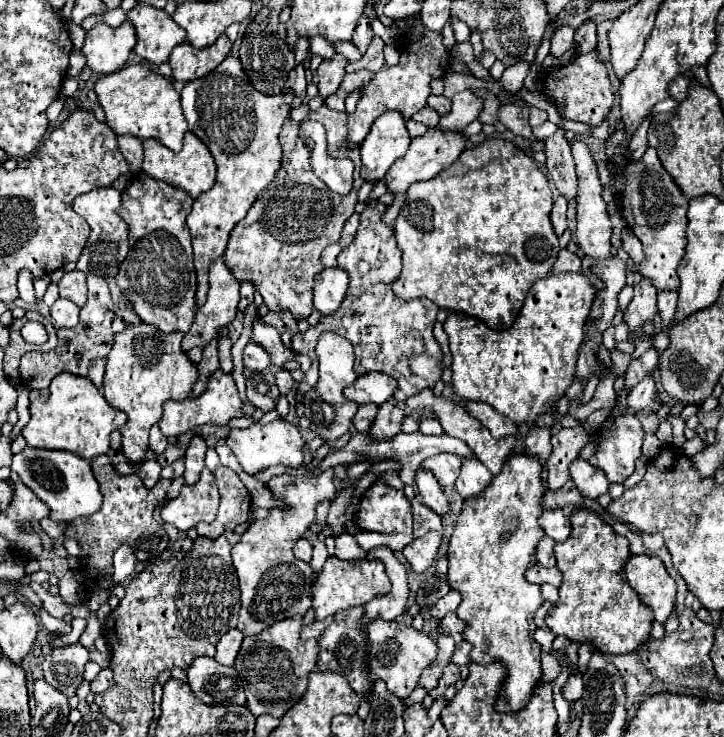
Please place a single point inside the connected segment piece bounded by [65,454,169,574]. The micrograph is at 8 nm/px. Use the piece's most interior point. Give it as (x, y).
(126, 517)

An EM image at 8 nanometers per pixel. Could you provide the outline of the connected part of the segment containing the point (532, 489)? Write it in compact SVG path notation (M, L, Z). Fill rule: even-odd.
M517 454L507 460L507 466L509 468L503 468L501 474L493 478L491 488L487 488L487 492L483 492L479 500L467 500L463 504L463 510L459 514L459 520L455 524L449 542L447 584L451 590L457 590L463 596L457 608L457 616L467 626L467 630L463 630L463 638L473 646L469 654L471 662L475 664L503 662L507 668L507 676L501 684L495 710L503 714L515 714L531 700L531 694L541 676L541 644L533 638L533 632L537 630L533 614L541 606L543 596L539 592L539 586L529 584L525 580L525 570L535 564L537 560L535 546L545 532L539 528L537 522L539 516L543 514L543 508L539 508L539 500L543 498L539 464L535 464L535 460L531 460L531 456L527 454Z

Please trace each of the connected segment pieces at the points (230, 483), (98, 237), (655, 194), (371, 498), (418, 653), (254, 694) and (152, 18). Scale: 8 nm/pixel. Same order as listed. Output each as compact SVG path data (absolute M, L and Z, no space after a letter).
M219 466L213 472L213 476L217 480L217 488L221 494L219 512L211 524L207 522L197 524L197 534L211 540L219 538L227 530L235 530L239 524L243 524L249 518L251 512L251 496L235 470Z
M97 188L87 194L81 194L73 200L73 210L85 218L85 222L91 228L91 234L87 238L87 244L79 256L77 270L85 274L95 274L99 278L115 278L119 272L121 262L125 260L129 252L129 230L127 224L121 220L121 216L115 212L121 204L121 192L115 188Z
M647 148L643 158L639 162L627 162L623 178L627 180L629 190L639 184L639 192L623 192L621 194L621 212L627 220L627 226L633 230L633 234L641 240L645 258L639 266L639 272L643 278L651 280L651 284L657 290L677 290L679 288L679 276L677 266L685 254L685 228L687 228L687 208L689 200L679 192L679 188L673 184L671 176L663 170L655 148Z
M375 482L365 490L353 522L365 532L411 534L411 502L401 490Z
M373 620L367 626L367 634L373 644L369 652L371 672L387 684L387 690L391 694L405 700L417 688L417 680L421 672L435 660L437 650L439 650L437 642L427 632L419 632L413 626L405 626L397 622L383 622L383 620Z
M301 616L285 618L271 628L265 628L259 636L247 636L241 644L239 656L235 660L235 670L239 680L245 686L247 708L253 716L271 714L275 718L283 718L287 710L305 694L307 678L317 666L319 644L317 640L301 640Z
M139 2L127 14L127 20L131 20L137 30L135 54L157 66L169 60L169 54L177 44L185 42L183 28L179 28L167 12L149 4Z

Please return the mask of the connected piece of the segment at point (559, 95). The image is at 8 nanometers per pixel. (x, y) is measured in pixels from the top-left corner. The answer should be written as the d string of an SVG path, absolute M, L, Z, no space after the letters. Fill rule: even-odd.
M597 50L589 52L587 56L579 56L569 64L561 68L551 68L547 72L547 80L543 80L543 92L557 104L563 100L563 116L569 120L577 120L583 124L601 124L611 106L613 106L613 92L607 78L607 68L597 60Z

